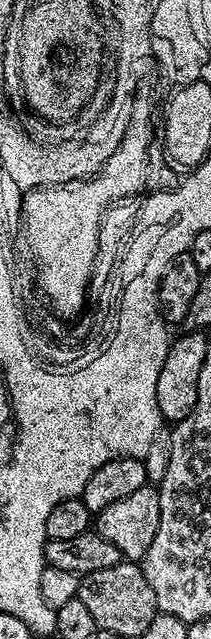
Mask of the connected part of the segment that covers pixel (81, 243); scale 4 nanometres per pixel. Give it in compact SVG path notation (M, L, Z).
M135 105L132 109L132 121L128 121L128 129L124 129L124 133L118 140L116 145L116 153L113 154L114 159L111 160L110 166L106 171L94 180L94 183L80 180L77 183L63 183L59 181L54 187L36 187L32 191L25 192L22 196L22 226L28 234L30 234L30 243L34 243L34 252L38 263L42 263L42 283L46 283L46 291L50 291L50 295L54 298L54 303L58 303L58 311L66 311L66 315L72 315L74 311L78 311L78 303L82 303L82 287L86 287L86 275L90 275L90 259L94 259L94 242L98 235L98 215L102 215L106 211L113 208L113 203L118 203L121 199L126 199L129 195L134 195L146 183L146 170L150 167L150 149L155 142L155 124L152 120L155 118L155 108L153 106L142 107Z

